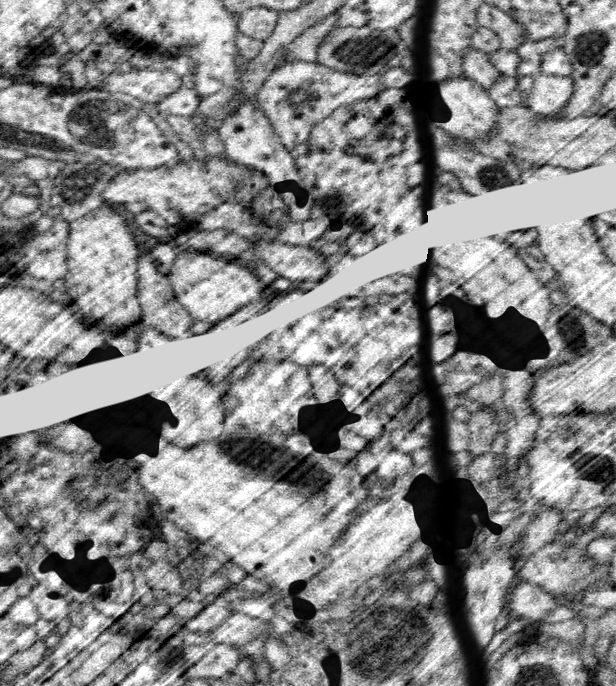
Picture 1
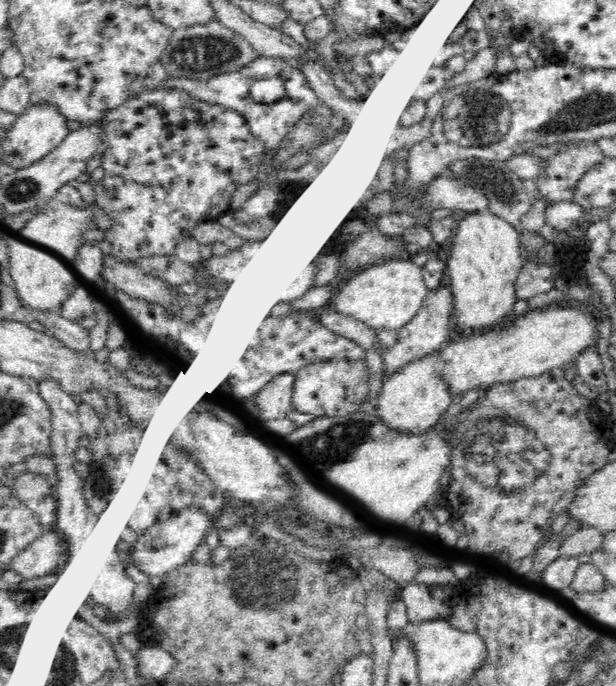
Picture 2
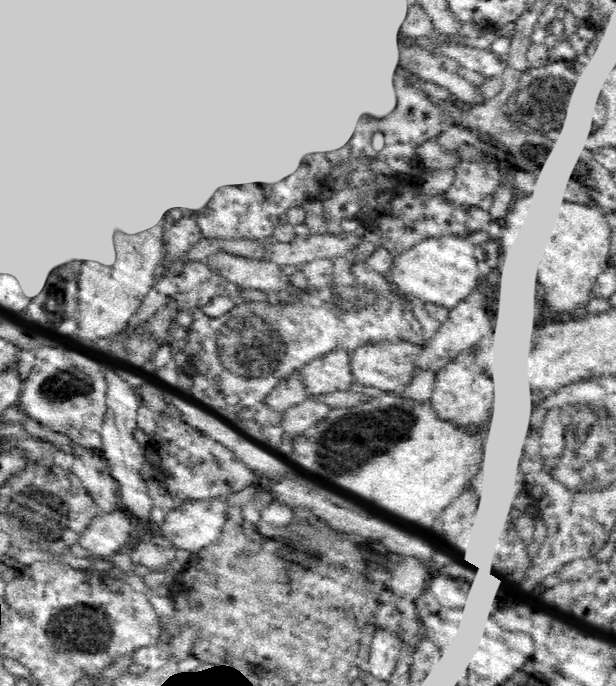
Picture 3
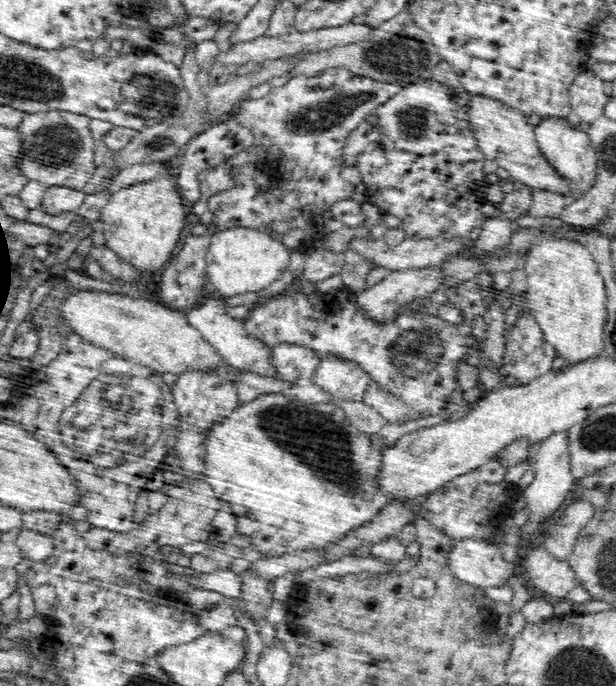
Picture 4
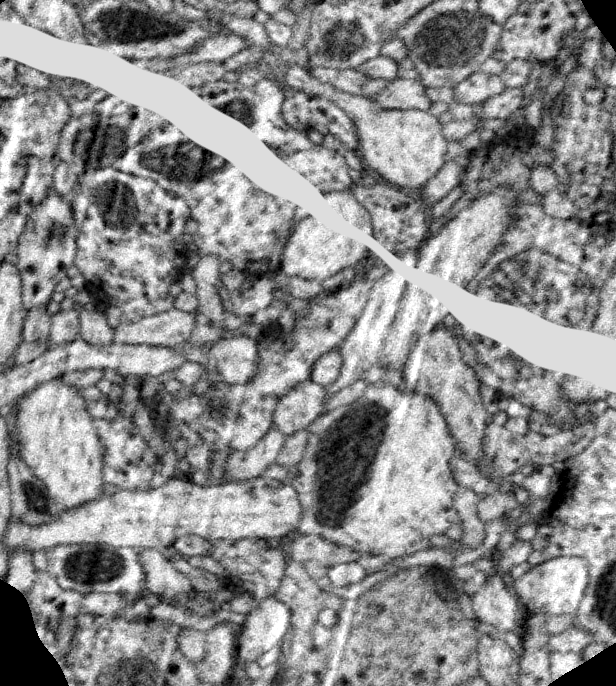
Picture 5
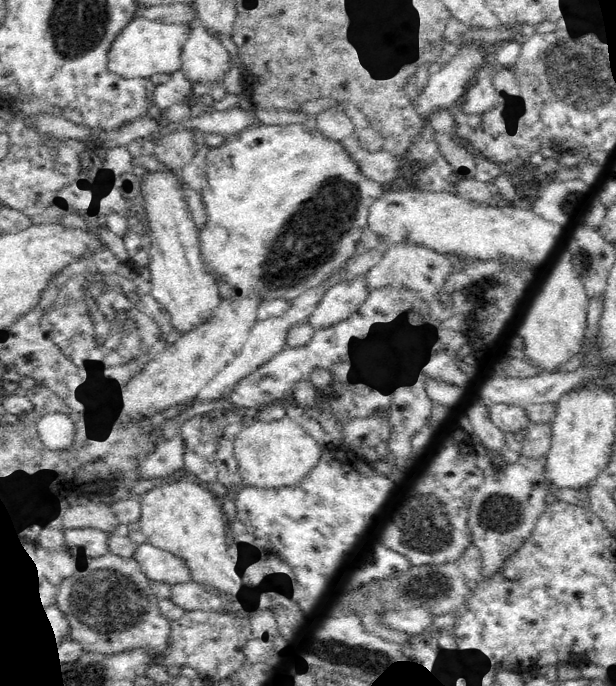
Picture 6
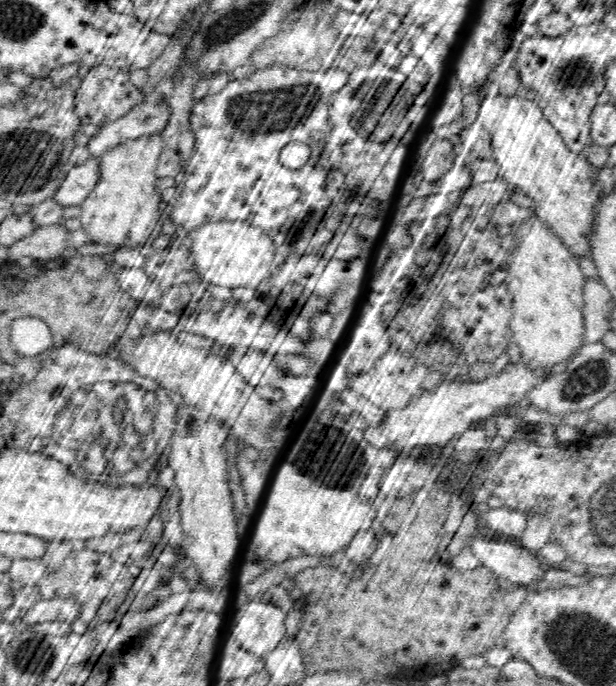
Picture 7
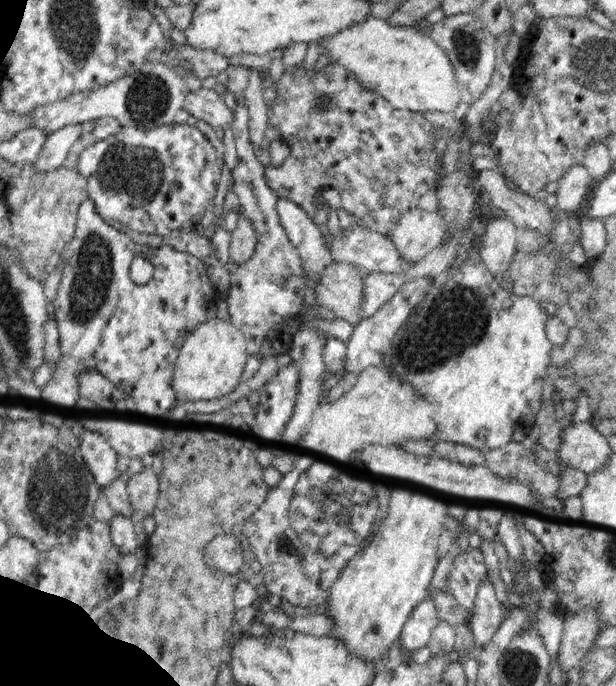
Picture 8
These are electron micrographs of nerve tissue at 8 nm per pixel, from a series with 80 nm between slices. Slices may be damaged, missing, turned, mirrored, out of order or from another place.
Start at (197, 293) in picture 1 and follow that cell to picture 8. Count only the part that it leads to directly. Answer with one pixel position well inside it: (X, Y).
(210, 363)

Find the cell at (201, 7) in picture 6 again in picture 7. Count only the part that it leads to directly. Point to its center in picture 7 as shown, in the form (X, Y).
(284, 663)

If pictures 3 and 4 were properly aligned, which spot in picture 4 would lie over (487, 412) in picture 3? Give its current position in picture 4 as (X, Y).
(178, 400)

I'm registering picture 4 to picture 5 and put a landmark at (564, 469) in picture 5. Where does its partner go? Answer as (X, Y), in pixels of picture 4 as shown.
(136, 563)

